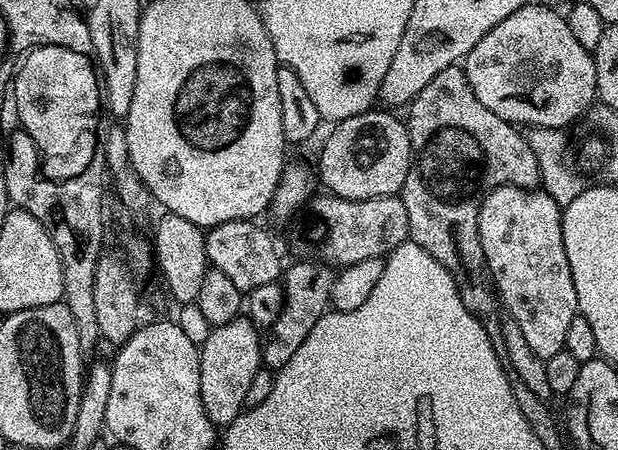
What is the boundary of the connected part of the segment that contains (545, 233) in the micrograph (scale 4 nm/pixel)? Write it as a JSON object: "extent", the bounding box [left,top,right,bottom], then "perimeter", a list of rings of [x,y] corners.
{"extent":[479,184,579,361],"perimeter":[[[503,184],[481,202],[479,237],[490,283],[506,315],[511,316],[517,326],[521,326],[521,334],[525,334],[533,354],[546,361],[553,358],[553,354],[564,351],[565,333],[569,330],[569,322],[579,315],[579,303],[577,286],[573,286],[573,274],[569,270],[569,257],[565,254],[561,205],[542,190]]]}

